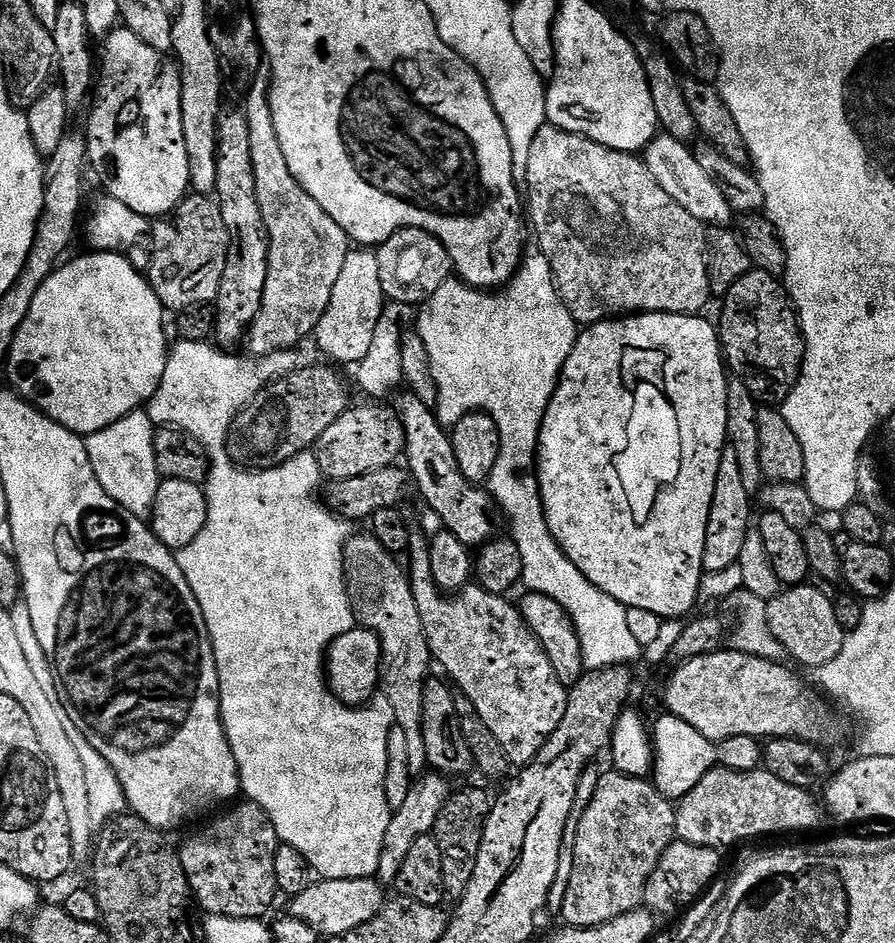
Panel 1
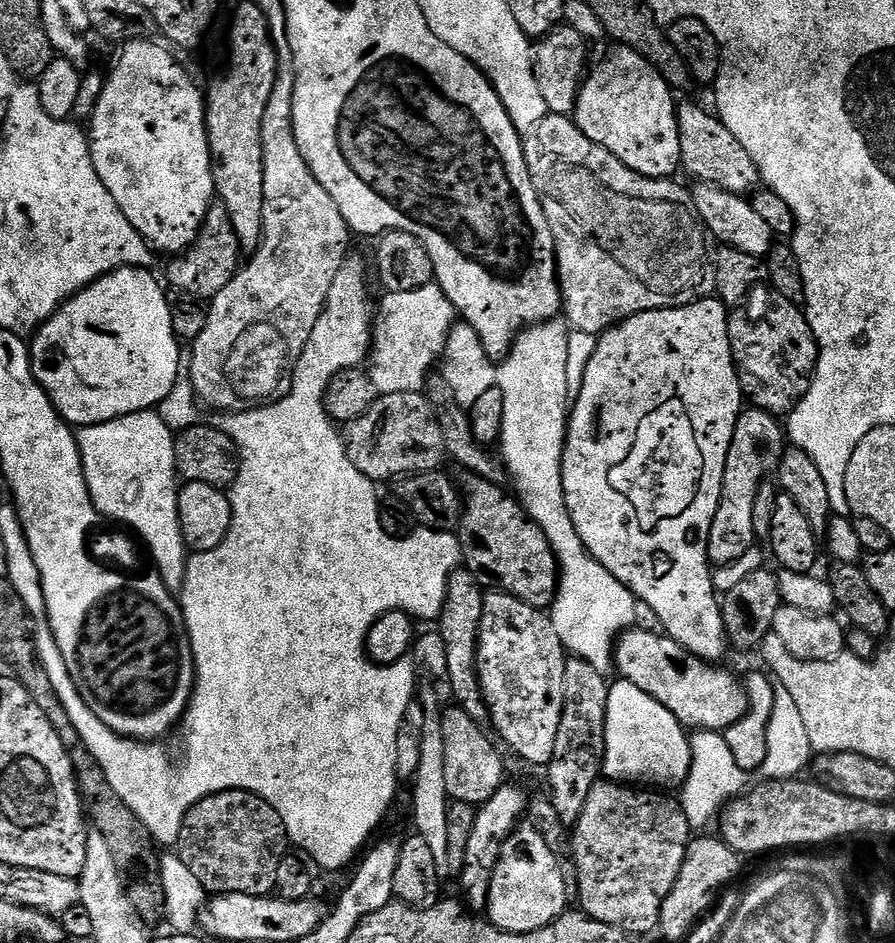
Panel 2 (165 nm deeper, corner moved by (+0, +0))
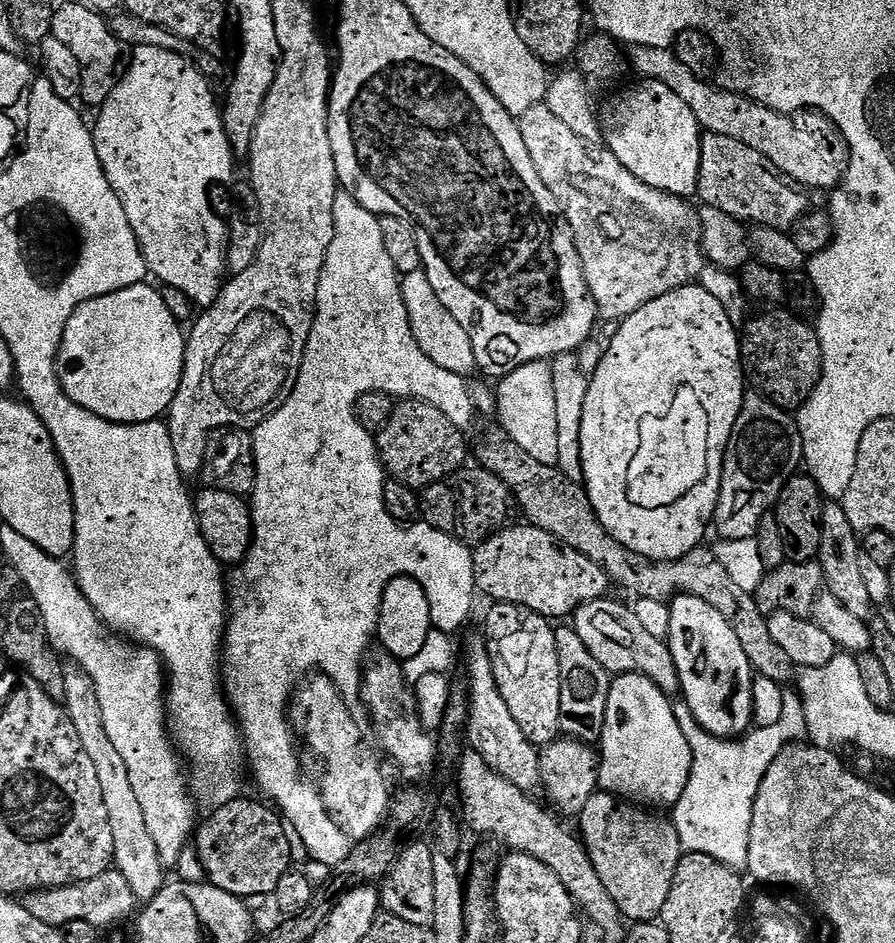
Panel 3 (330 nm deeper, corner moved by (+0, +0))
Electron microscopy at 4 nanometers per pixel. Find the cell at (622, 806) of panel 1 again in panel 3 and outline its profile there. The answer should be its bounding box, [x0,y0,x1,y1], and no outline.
[578,790,682,922]

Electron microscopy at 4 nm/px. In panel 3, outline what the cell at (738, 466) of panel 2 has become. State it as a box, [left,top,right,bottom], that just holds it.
[714,391,804,541]

